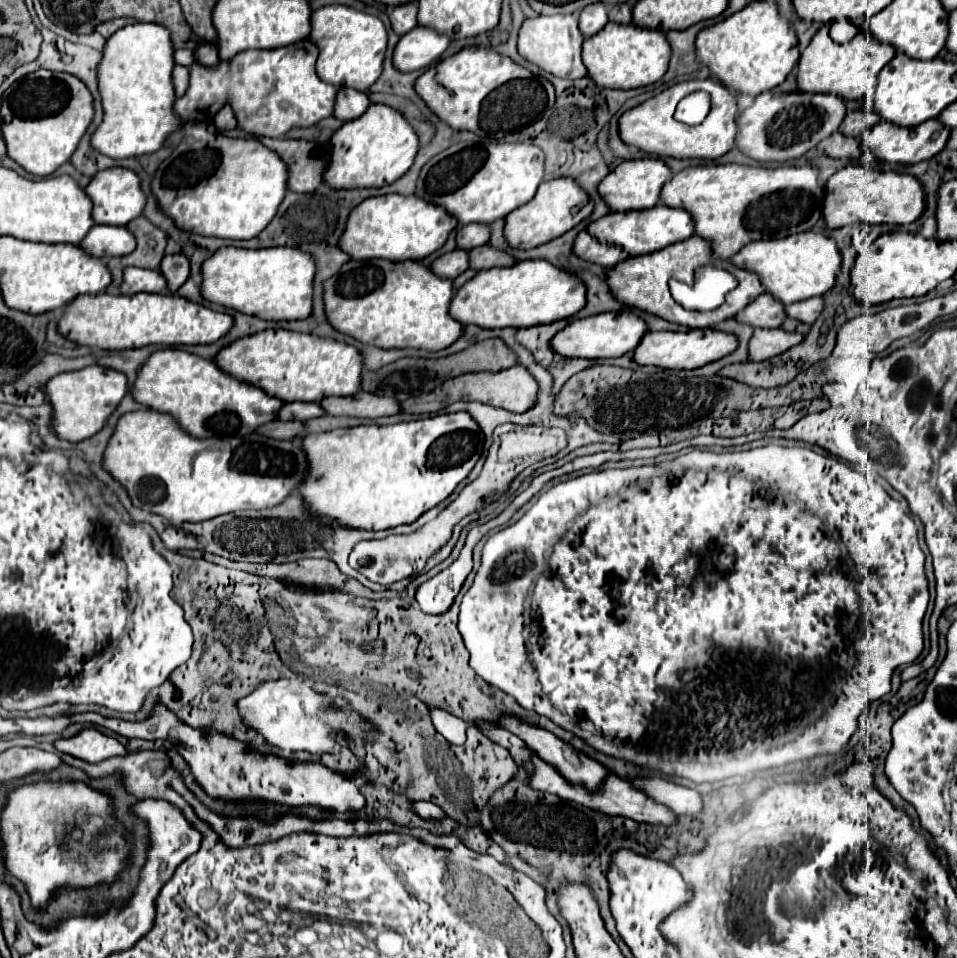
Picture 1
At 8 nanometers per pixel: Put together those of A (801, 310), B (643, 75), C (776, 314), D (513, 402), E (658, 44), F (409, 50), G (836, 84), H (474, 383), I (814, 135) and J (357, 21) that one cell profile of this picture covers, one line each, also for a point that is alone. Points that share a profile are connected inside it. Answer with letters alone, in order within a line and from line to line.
A
B E
C
D H
F
G
I
J

